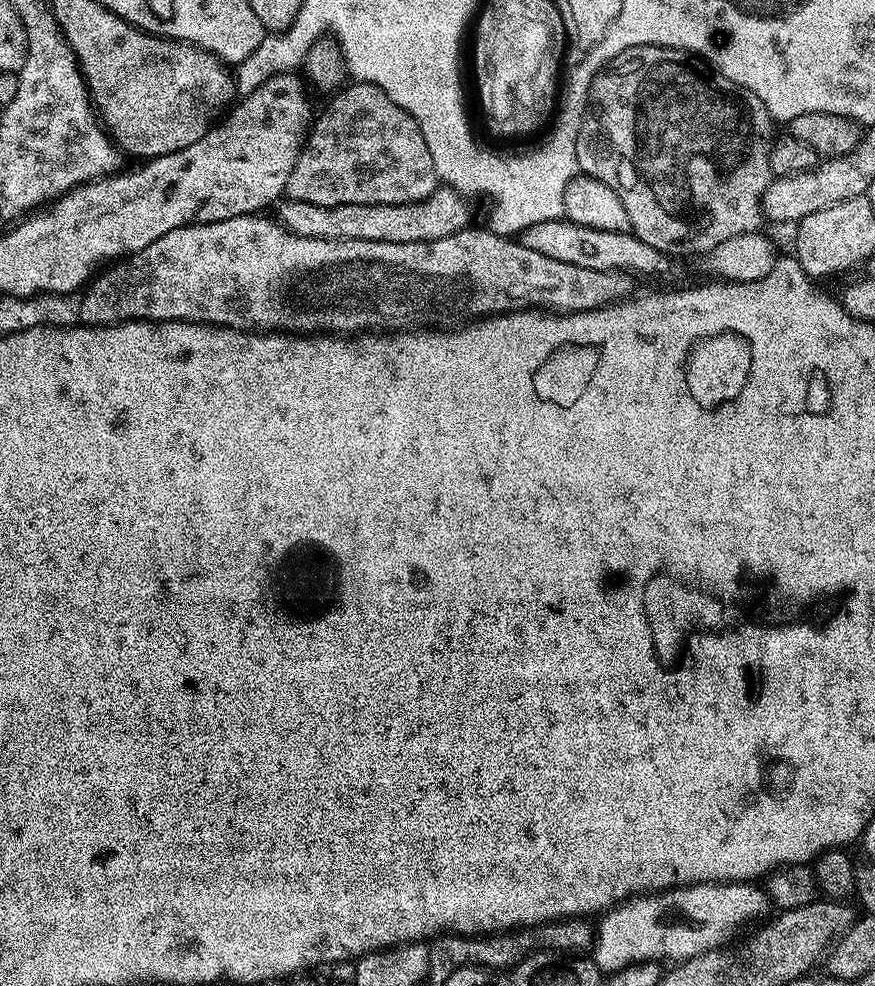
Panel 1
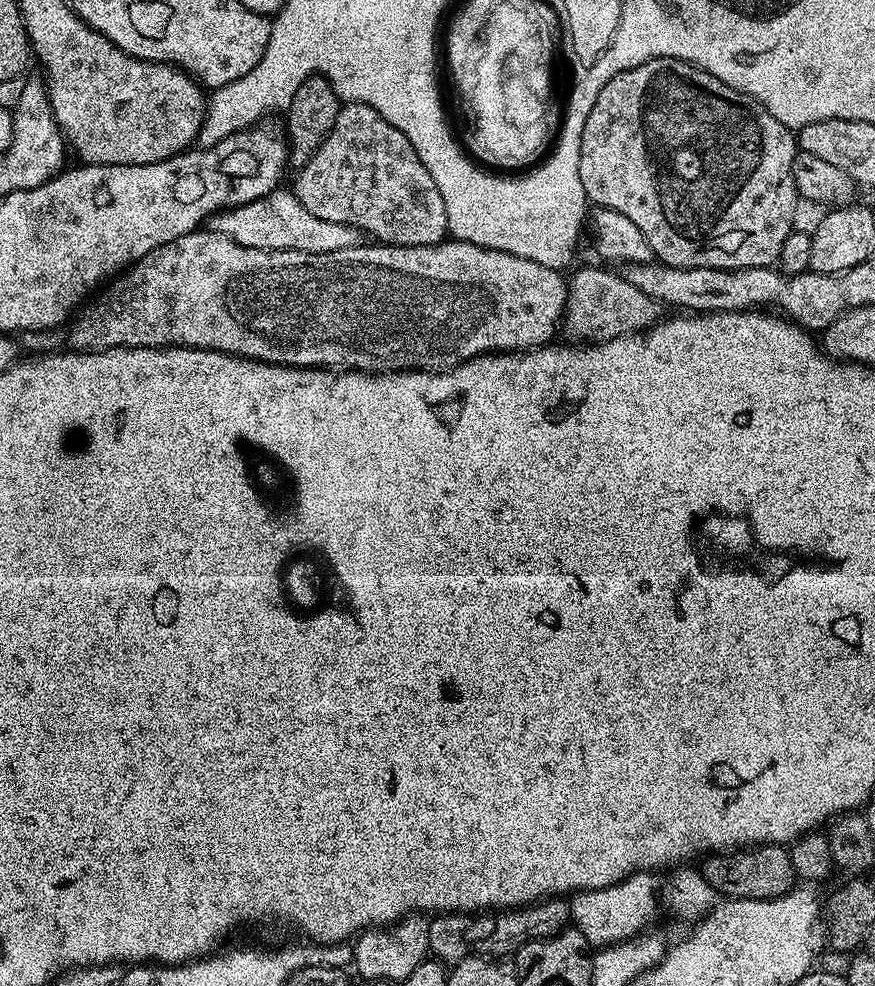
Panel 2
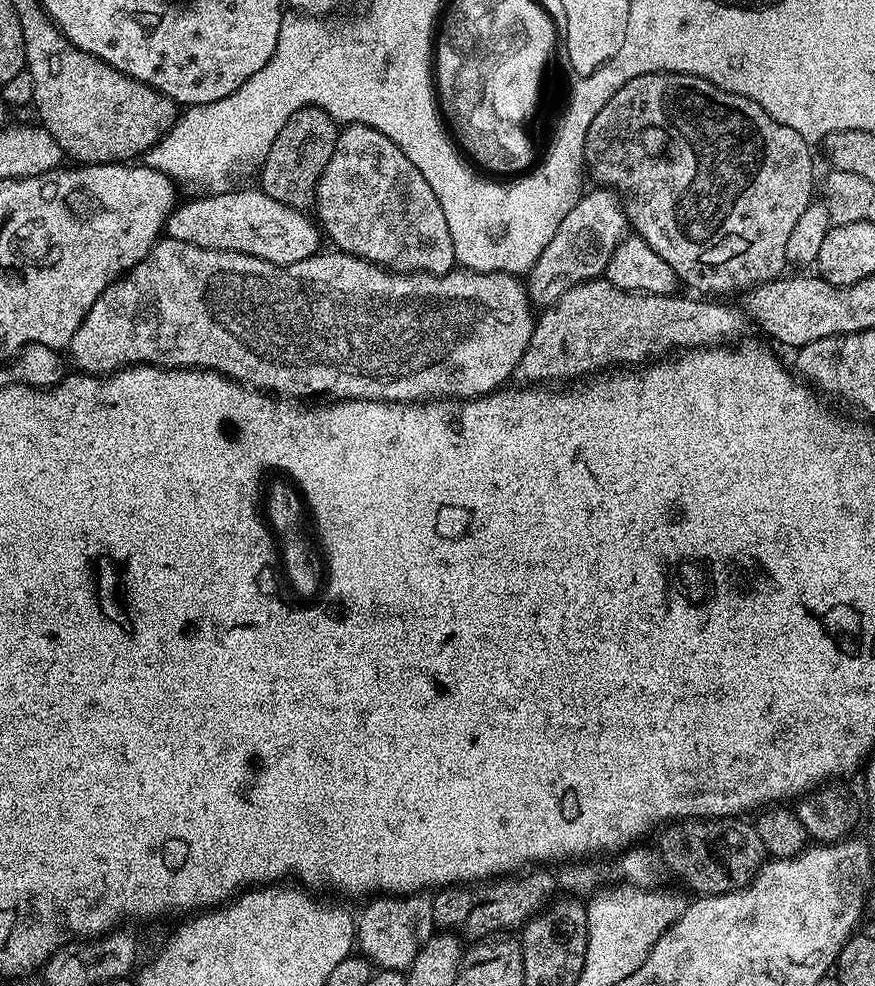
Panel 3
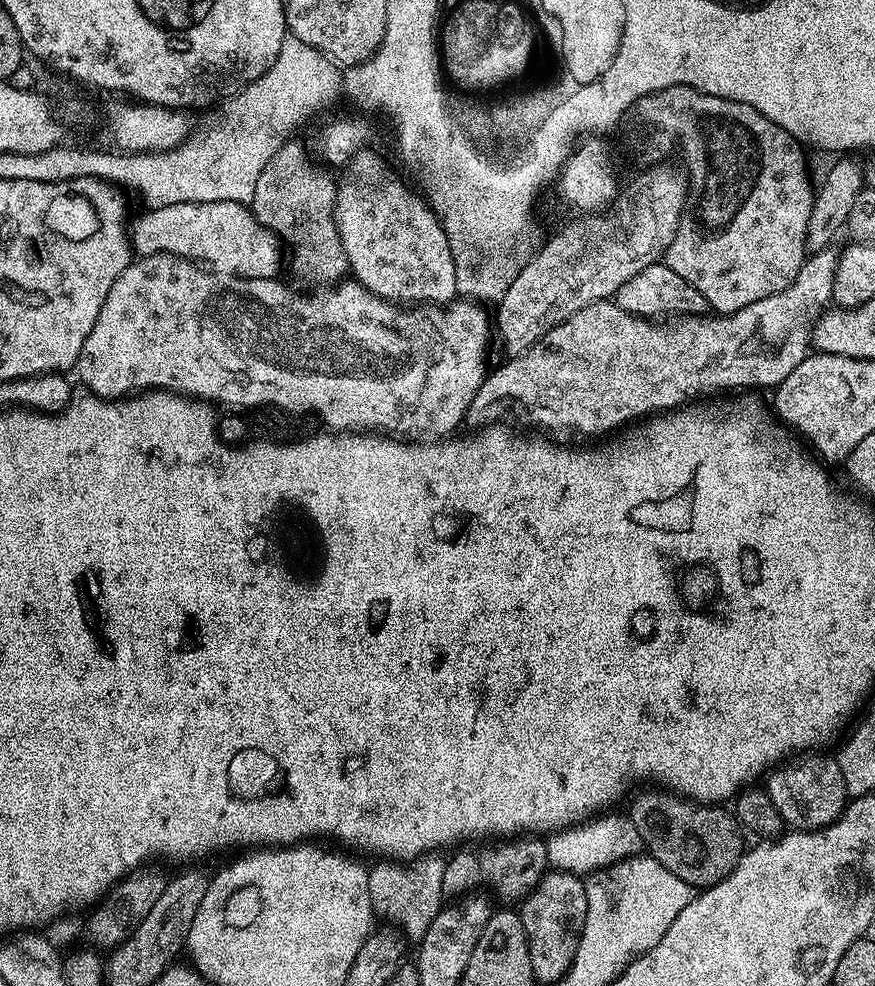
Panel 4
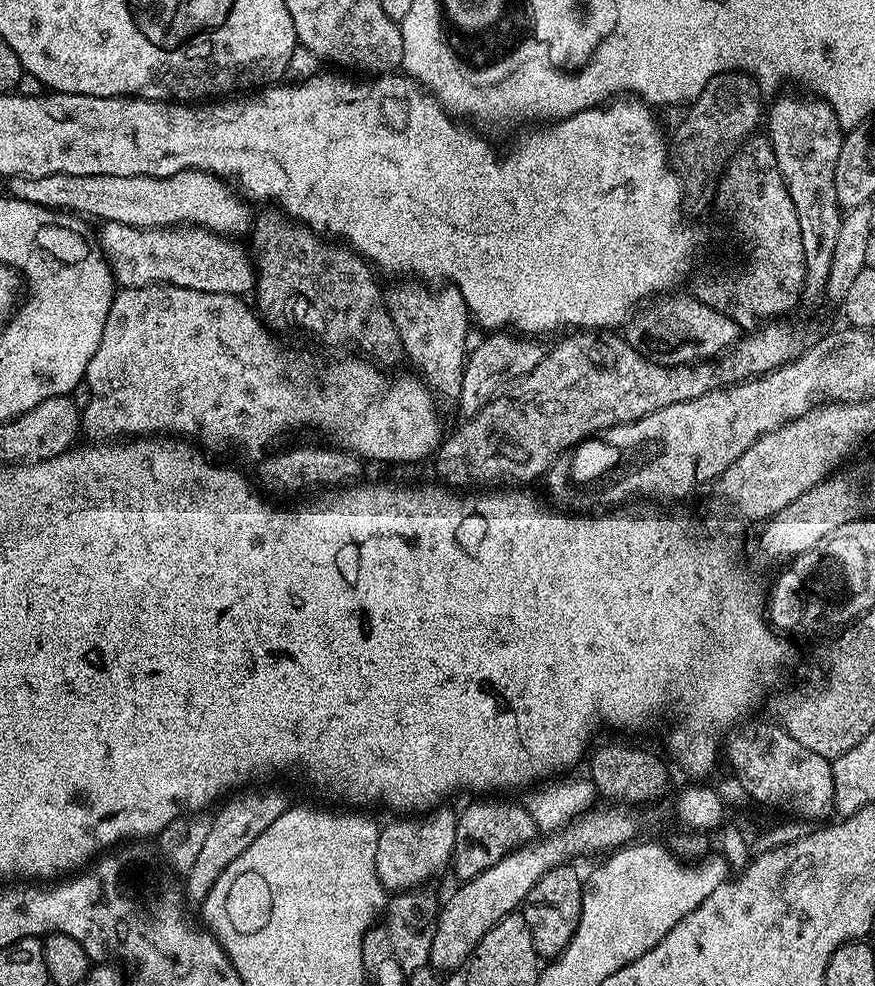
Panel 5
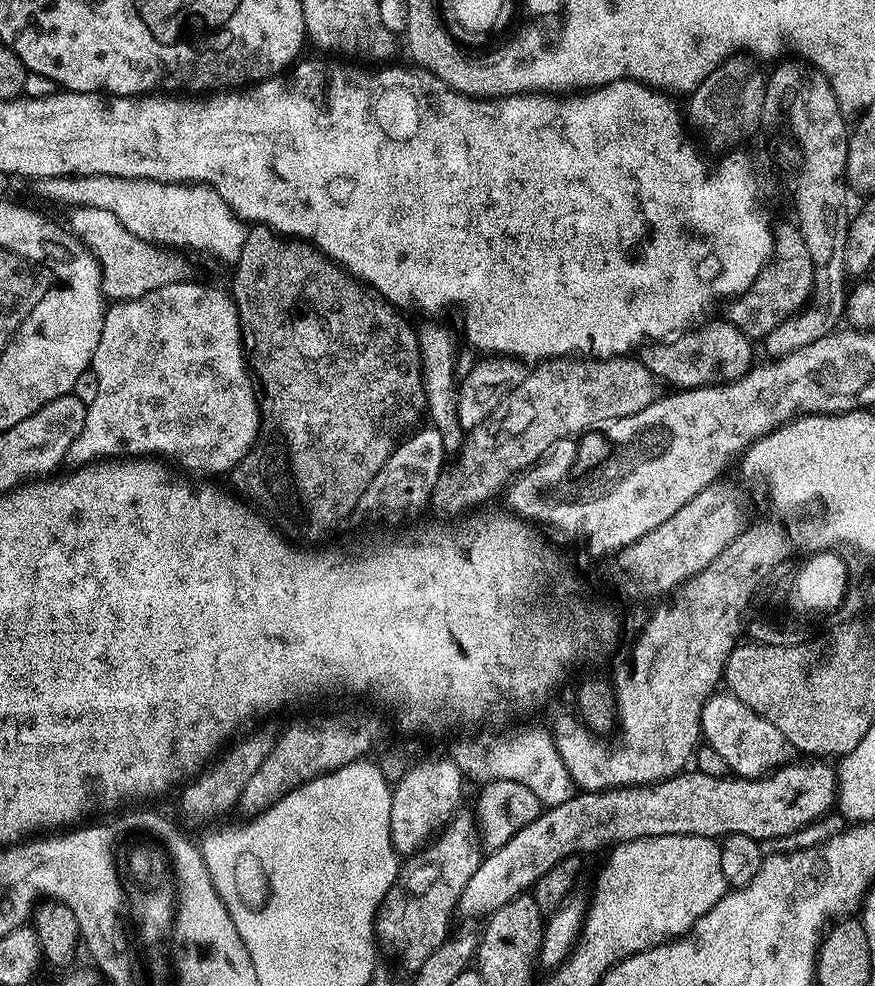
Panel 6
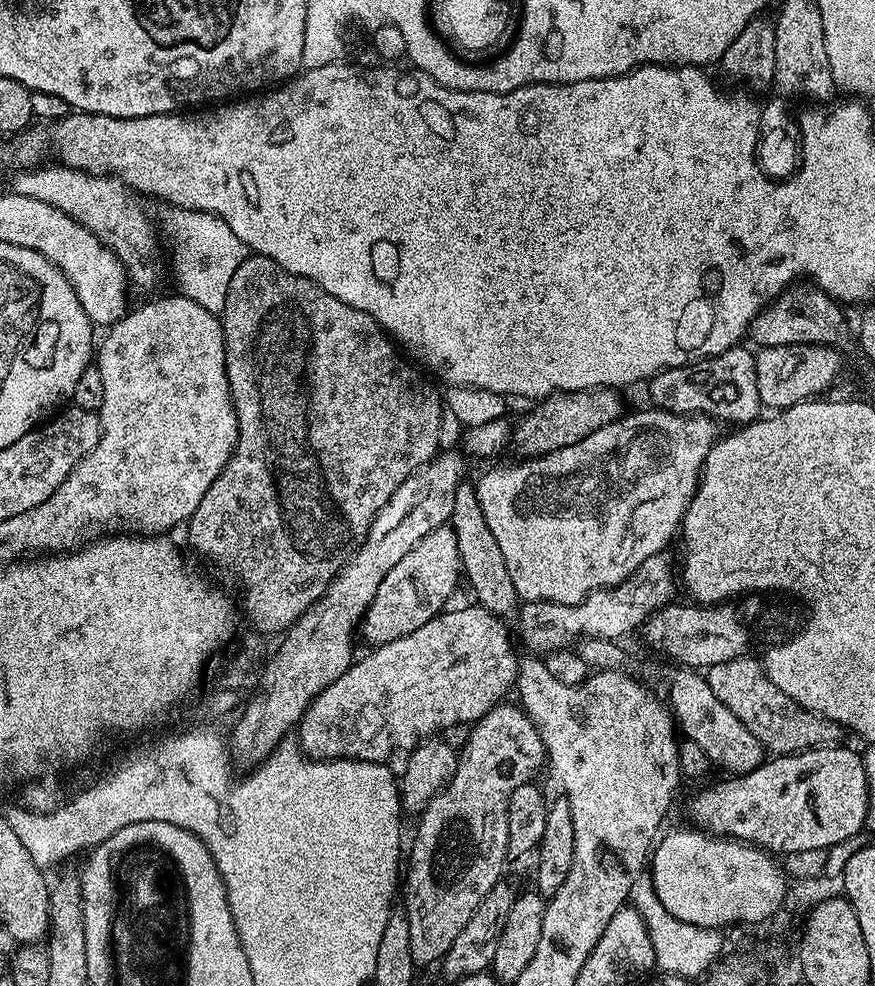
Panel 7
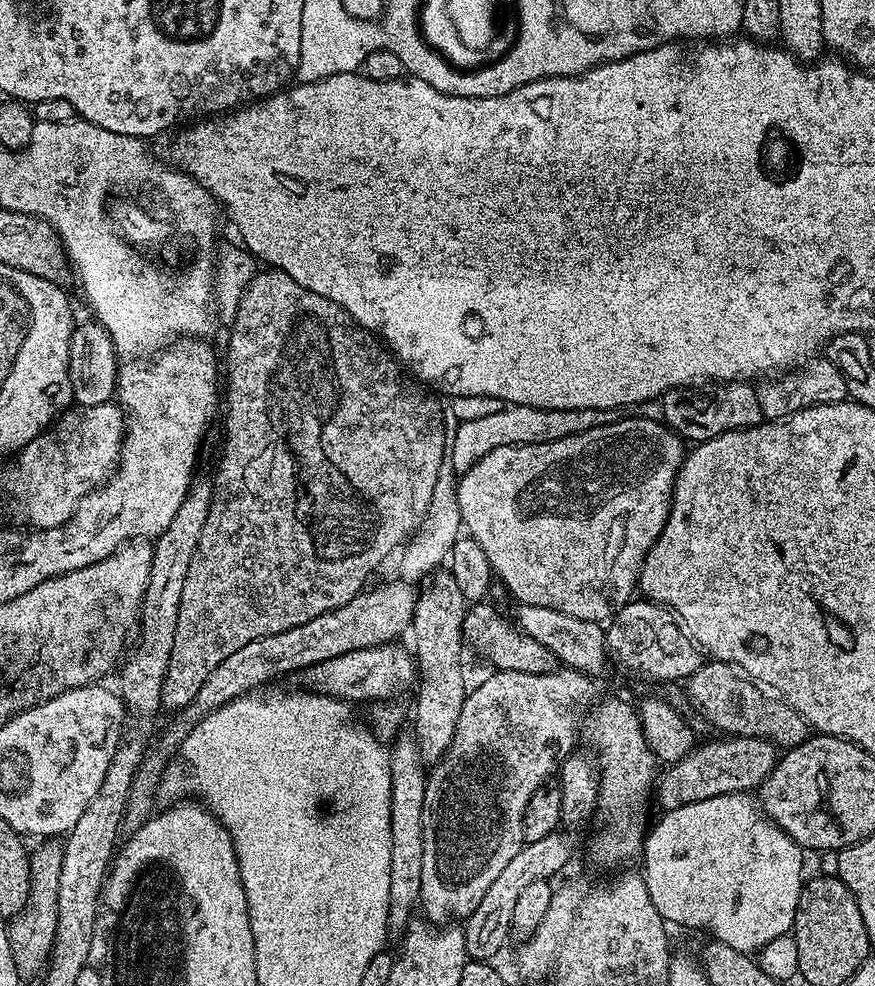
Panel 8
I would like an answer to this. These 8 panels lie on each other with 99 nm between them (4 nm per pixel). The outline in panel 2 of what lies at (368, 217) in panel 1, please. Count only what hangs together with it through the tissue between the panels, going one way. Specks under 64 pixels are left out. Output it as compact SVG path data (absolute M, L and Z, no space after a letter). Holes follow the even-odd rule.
M277 190L249 204L229 208L210 220L211 231L220 233L242 246L270 250L302 250L306 254L330 254L343 248L359 248L362 233L358 228L340 222L326 222L314 218L302 202L298 202L295 191Z

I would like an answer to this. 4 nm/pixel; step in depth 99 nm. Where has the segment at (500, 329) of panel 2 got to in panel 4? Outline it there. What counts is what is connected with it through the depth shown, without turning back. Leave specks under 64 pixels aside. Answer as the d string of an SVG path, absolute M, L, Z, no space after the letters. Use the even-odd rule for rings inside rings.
M160 252L156 256L144 256L133 259L126 270L122 270L122 274L118 274L118 282L114 282L114 286L110 286L110 294L106 294L106 302L102 302L102 314L98 314L98 322L94 322L94 330L90 330L89 337L82 346L82 354L78 358L74 369L75 375L80 375L80 380L85 384L87 391L93 396L100 396L103 400L122 400L133 394L139 394L149 390L159 390L162 392L175 392L178 396L187 396L205 402L211 402L213 405L225 404L228 408L236 408L242 410L248 404L253 404L255 408L275 408L278 404L283 404L286 408L303 411L306 408L316 408L320 411L329 423L336 424L336 427L356 427L357 425L372 425L373 427L389 428L391 433L394 431L407 432L408 435L419 435L422 438L430 438L439 440L448 438L453 435L452 432L461 423L465 423L468 407L470 402L474 402L474 394L478 394L478 386L482 386L486 375L486 367L484 368L484 359L488 356L488 326L490 330L490 316L483 312L479 303L473 302L468 298L460 298L455 302L441 307L437 310L435 307L428 306L423 310L405 310L403 307L397 306L391 300L383 300L378 298L370 290L366 290L361 284L356 283L355 279L348 278L343 282L337 283L335 286L329 287L327 290L312 290L309 296L303 296L300 292L295 292L292 288L287 288L283 284L283 279L274 280L251 280L250 278L242 278L241 276L231 276L230 274L222 274L221 272L213 272L201 265L192 263L191 260L184 260L180 256L171 256L165 252Z

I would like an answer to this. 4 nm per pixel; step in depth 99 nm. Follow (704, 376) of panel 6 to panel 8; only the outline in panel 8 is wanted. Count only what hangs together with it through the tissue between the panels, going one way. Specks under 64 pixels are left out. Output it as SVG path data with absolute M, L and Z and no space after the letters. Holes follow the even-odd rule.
M730 380L717 383L715 387L708 390L713 390L713 392L696 388L682 388L675 392L668 392L662 397L663 423L667 424L685 442L709 440L727 432L752 428L764 420L762 406L756 397L757 389L752 387L751 383L742 380Z

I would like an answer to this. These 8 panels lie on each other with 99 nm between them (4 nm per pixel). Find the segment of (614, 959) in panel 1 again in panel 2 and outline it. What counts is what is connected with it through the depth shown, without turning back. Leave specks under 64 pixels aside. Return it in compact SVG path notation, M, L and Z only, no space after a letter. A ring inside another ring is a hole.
M676 866L671 870L633 872L614 886L575 893L570 900L571 923L588 939L589 945L622 944L639 936L663 916L699 922L717 903L718 893L701 871L692 866Z

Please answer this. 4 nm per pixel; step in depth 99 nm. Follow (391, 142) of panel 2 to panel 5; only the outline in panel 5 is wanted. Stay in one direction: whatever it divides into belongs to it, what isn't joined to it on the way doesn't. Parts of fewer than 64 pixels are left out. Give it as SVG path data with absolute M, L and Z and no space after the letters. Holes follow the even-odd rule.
M440 286L437 292L428 288L396 288L387 293L386 307L400 335L404 355L422 378L430 380L439 399L456 402L461 392L470 313L462 294L455 286Z

